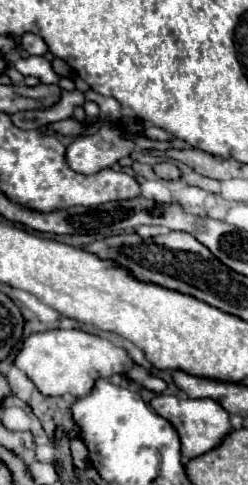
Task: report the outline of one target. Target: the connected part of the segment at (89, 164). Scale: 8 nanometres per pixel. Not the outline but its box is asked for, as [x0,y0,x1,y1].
[66,122,134,174]

